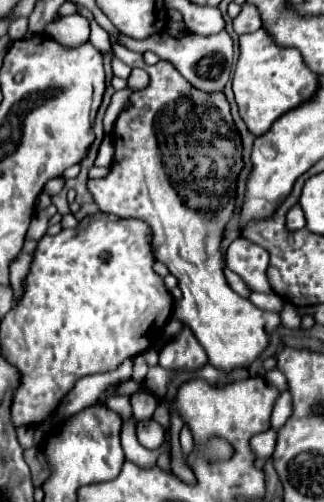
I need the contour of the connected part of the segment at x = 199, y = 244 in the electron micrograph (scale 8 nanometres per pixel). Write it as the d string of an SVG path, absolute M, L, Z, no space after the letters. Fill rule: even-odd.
M113 45L113 53L129 67L145 69L151 77L151 83L131 95L131 107L123 111L113 127L113 145L115 157L107 177L89 179L89 191L95 197L95 203L101 211L113 213L119 217L139 217L153 229L153 251L157 261L163 261L169 271L179 279L183 291L183 301L175 303L173 317L191 325L193 333L199 337L203 349L207 351L209 363L231 375L235 369L249 369L249 365L265 351L269 345L269 333L281 325L277 313L265 313L257 309L249 299L237 295L223 275L225 255L221 243L225 239L225 225L237 215L237 201L233 193L233 167L235 167L235 185L237 177L243 171L243 145L239 135L231 133L227 137L219 135L225 127L235 127L231 117L229 101L223 93L201 93L193 89L167 61L147 65L139 53L129 51L123 45Z

